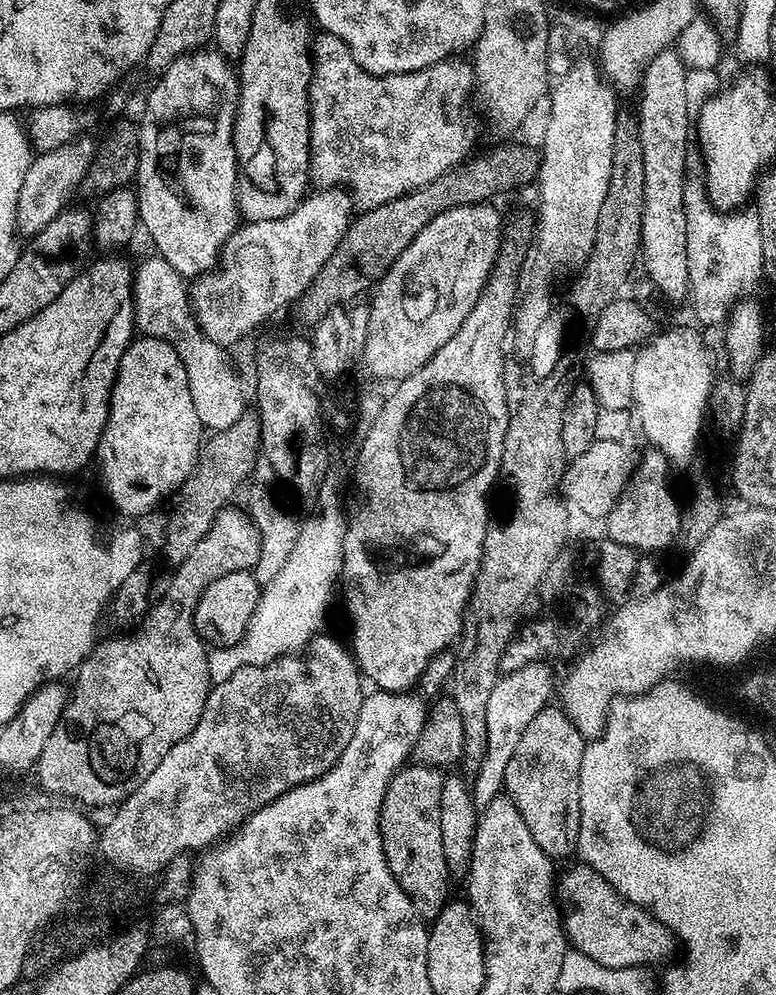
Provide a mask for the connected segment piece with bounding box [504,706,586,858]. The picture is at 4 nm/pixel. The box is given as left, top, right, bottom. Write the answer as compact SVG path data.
M557 707L543 708L526 726L526 734L518 741L514 755L510 757L510 766L506 766L506 778L504 779L504 792L512 800L516 808L522 808L522 819L525 824L530 824L530 834L538 838L538 846L551 858L566 858L566 844L562 840L562 774L580 774L582 754L586 750L584 736L578 734L578 730L572 725L563 711Z

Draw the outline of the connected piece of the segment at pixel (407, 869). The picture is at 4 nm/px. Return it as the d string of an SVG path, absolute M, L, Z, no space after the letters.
M409 763L396 773L384 795L380 811L382 850L390 866L390 874L410 898L417 915L424 922L435 921L436 915L449 903L448 880L450 873L443 857L442 831L439 822L443 771Z

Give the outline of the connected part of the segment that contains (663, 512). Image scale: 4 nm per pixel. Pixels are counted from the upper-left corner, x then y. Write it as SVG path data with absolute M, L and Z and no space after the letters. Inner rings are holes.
M648 450L645 456L643 454L639 457L630 487L620 496L606 519L606 525L608 525L607 539L618 542L622 547L630 548L637 554L656 554L652 552L660 552L663 548L670 547L675 542L676 536L678 540L681 535L682 504L681 501L676 501L676 496L672 493L672 484L668 481L668 470L670 471L670 463L659 451Z

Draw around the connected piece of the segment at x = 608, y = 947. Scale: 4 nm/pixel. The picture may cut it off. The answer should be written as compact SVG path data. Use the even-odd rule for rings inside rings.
M576 862L564 877L559 877L558 896L564 911L562 917L567 943L575 951L595 961L601 969L628 970L631 969L628 968L631 964L656 964L678 948L678 941L667 926L655 920L645 908L631 904L623 896L619 896L599 873L583 862Z

